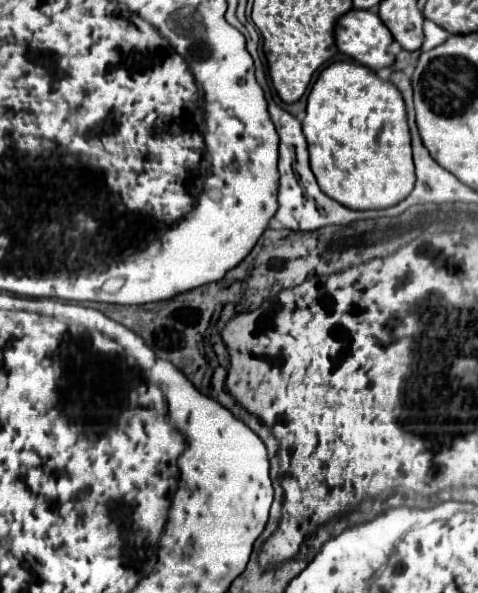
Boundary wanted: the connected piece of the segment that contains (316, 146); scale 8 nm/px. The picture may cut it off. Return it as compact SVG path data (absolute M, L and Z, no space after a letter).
M357 63L325 67L311 87L303 135L321 191L351 209L387 209L401 203L415 185L411 137L401 93Z

